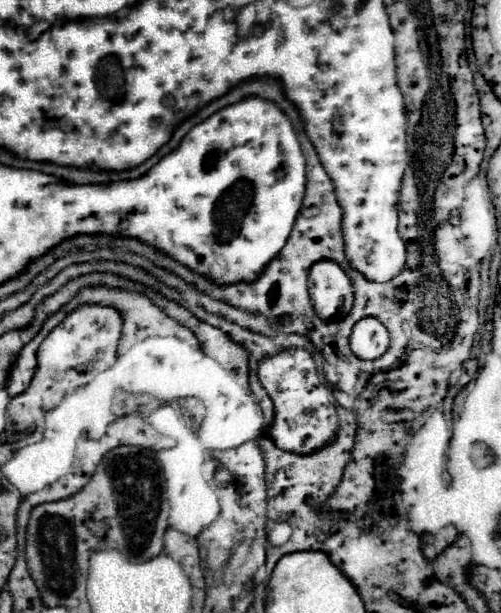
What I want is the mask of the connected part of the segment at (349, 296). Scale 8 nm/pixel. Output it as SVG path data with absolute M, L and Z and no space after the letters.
M319 260L309 270L309 296L323 320L337 320L353 306L353 284L337 262Z

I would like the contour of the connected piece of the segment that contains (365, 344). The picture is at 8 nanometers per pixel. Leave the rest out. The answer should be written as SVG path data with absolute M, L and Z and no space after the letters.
M373 316L359 320L353 326L349 339L349 346L353 354L361 360L375 360L383 356L391 340L387 328Z

